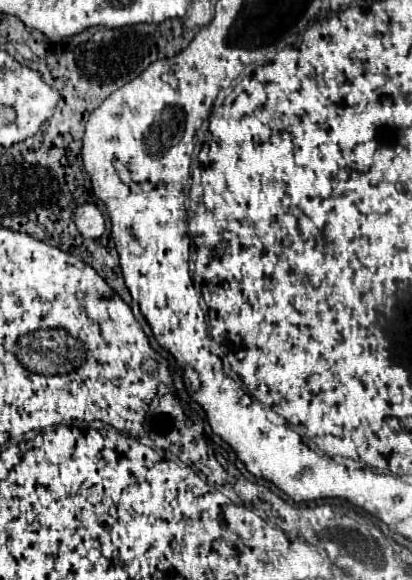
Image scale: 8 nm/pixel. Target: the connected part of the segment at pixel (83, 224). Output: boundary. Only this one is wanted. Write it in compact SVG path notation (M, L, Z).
M86 202L76 208L74 222L84 238L100 238L104 234L104 216L92 202Z

